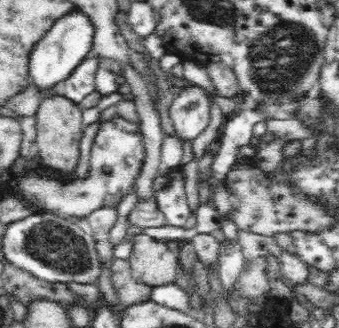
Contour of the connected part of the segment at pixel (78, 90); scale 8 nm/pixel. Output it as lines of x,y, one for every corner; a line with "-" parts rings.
93,52
85,57
63,82
61,93
79,104
87,95
96,91
94,77
99,68
99,61
101,57

